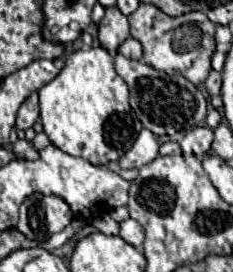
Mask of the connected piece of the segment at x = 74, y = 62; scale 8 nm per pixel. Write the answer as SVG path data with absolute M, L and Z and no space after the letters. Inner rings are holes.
M101 47L71 53L61 73L39 89L39 107L51 143L63 153L87 159L93 165L119 161L143 129L129 105L125 81L117 75L111 55Z

